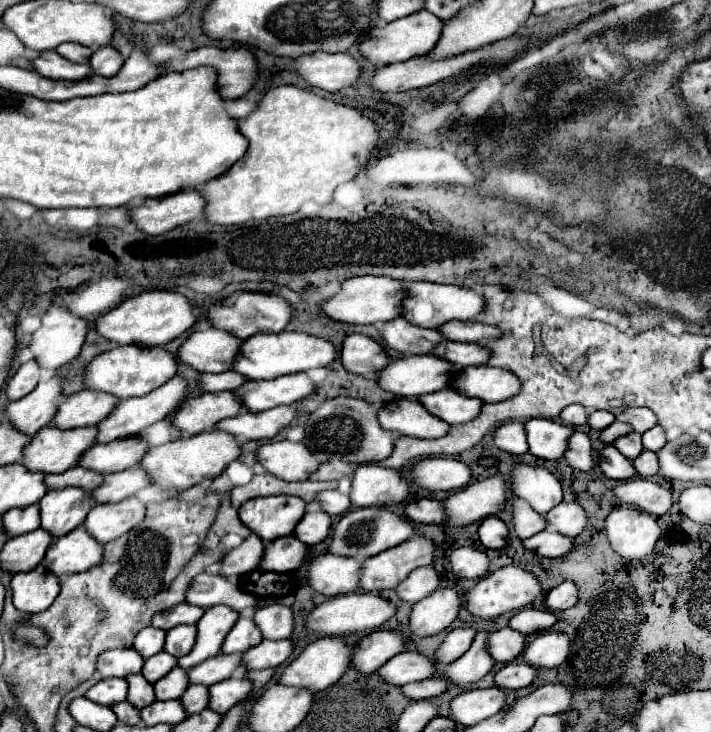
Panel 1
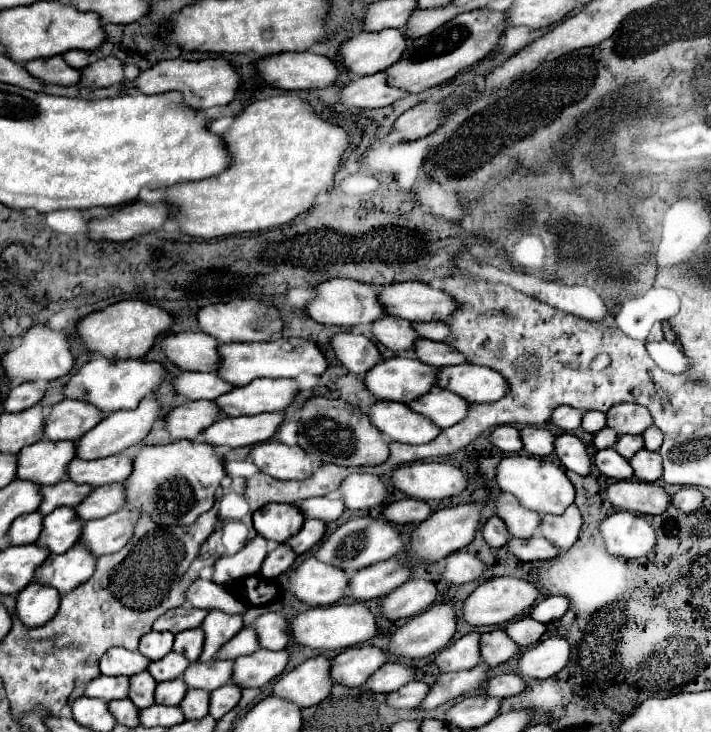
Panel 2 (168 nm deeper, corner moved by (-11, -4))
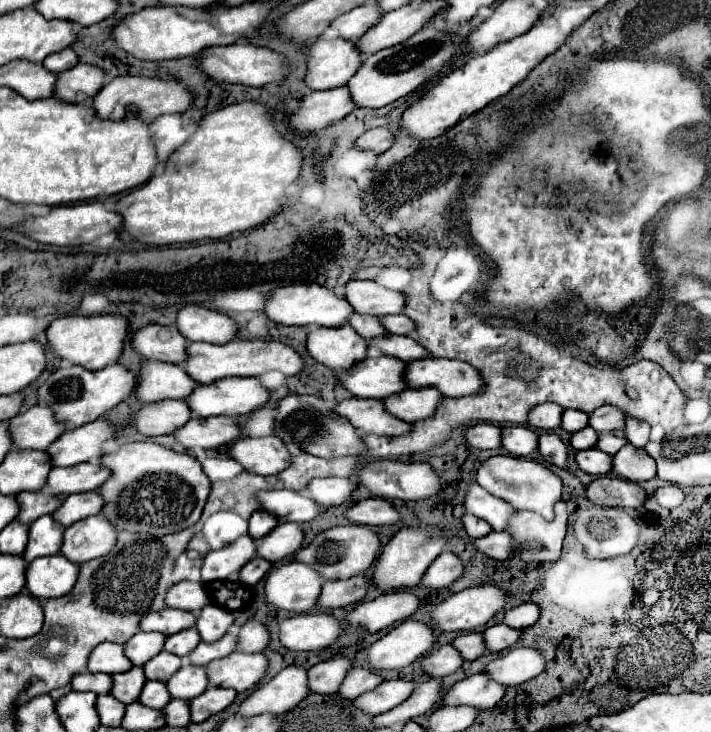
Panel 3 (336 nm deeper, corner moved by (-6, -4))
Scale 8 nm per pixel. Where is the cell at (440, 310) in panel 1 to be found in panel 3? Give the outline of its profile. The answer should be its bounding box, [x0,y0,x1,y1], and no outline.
[342,280,408,316]

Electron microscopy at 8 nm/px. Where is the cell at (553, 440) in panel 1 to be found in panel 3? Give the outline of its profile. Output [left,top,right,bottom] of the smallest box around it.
[502,426,538,456]

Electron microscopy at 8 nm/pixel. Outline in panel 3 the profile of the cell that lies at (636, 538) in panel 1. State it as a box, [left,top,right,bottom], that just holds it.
[574,508,640,558]

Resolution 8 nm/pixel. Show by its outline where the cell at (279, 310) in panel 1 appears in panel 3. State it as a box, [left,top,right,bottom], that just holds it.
[176,304,238,344]

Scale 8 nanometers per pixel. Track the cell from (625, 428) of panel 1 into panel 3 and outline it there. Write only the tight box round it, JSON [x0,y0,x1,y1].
[572,426,598,450]

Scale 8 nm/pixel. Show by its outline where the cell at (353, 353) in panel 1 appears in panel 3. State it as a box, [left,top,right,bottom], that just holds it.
[306,324,366,370]

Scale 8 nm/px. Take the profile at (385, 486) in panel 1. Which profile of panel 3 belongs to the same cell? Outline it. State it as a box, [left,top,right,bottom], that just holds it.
[306,478,356,506]

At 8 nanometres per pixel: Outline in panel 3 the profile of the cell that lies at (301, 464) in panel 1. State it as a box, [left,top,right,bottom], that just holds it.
[230,436,292,476]

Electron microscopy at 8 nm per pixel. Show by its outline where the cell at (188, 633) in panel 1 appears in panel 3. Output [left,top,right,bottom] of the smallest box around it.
[164,628,200,658]

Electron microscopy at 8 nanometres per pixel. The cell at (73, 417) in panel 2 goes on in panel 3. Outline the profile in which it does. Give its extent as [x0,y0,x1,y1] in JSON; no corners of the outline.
[10,404,66,450]

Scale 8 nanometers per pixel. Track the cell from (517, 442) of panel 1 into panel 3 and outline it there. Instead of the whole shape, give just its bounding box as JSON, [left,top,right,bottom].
[466,424,502,450]

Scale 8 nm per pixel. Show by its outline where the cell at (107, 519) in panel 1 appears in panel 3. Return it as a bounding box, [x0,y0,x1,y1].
[62,514,116,564]

